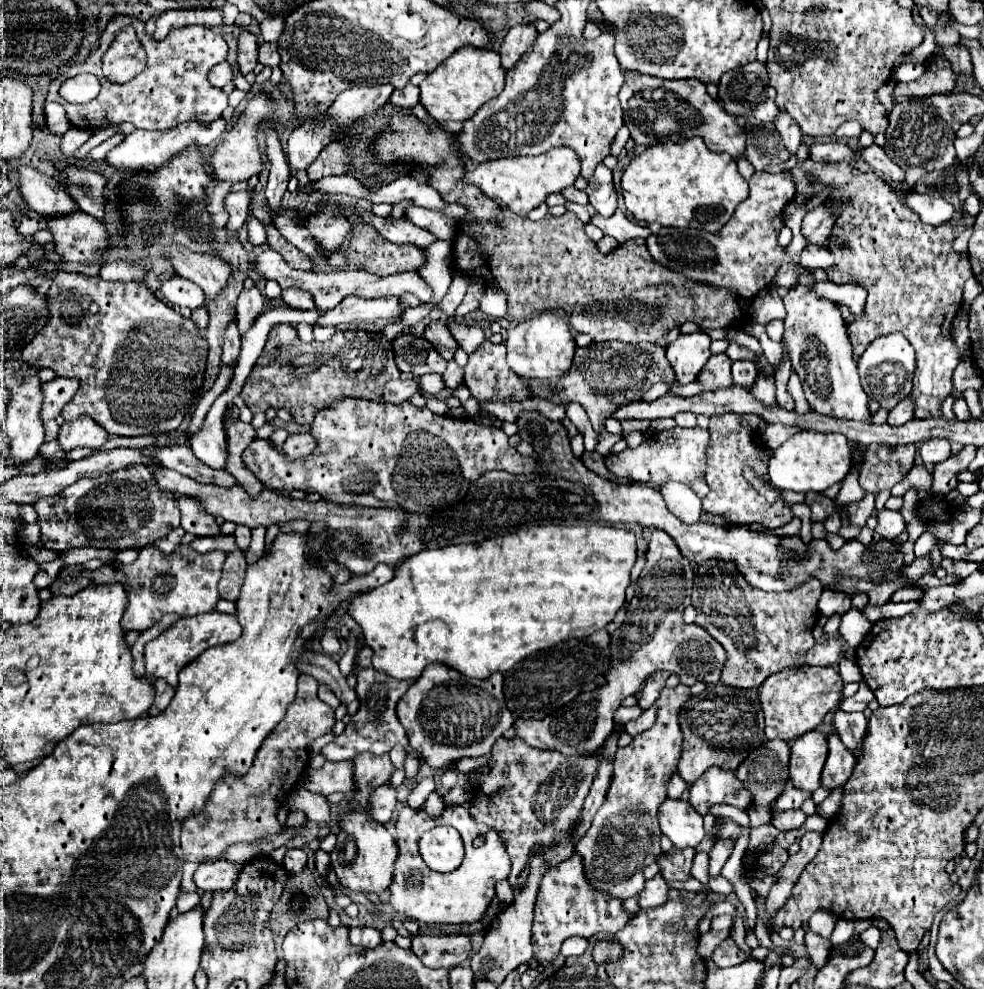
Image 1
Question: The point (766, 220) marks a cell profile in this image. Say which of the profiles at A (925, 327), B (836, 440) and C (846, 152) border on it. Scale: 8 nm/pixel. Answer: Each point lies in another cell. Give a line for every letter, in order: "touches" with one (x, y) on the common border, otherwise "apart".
A: touches (792, 182)
B: apart
C: apart

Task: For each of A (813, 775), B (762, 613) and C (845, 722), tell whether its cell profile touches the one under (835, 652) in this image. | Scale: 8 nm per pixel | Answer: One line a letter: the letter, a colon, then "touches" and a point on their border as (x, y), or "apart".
A: apart
B: touches (807, 653)
C: apart

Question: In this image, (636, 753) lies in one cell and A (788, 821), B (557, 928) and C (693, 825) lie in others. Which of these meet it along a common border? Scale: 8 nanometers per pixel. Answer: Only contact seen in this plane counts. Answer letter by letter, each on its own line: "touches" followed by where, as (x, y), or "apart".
A: apart
B: touches (590, 879)
C: touches (658, 815)

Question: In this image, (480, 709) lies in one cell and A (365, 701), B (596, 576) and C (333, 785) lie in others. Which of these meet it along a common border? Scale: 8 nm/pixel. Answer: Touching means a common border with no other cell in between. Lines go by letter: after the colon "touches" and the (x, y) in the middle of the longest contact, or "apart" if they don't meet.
A: touches (399, 720)
B: touches (458, 671)
C: apart

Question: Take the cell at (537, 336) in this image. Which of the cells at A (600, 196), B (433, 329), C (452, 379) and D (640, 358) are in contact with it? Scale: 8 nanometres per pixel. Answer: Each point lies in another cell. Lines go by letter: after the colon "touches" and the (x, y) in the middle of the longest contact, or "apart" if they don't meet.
A: apart
B: apart
C: apart
D: touches (570, 365)

